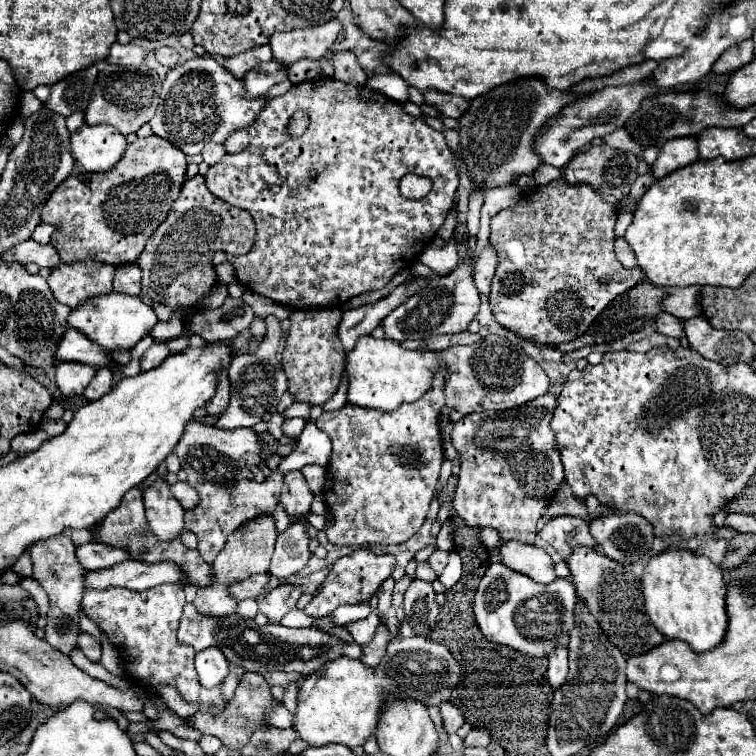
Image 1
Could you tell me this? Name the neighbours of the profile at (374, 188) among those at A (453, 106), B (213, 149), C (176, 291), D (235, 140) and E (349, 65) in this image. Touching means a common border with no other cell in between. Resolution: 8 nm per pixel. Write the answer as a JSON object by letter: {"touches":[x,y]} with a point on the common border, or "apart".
{"A":"apart","B":{"touches":[219,161]},"C":{"touches":[236,207]},"D":{"touches":[244,148]},"E":{"touches":[351,84]}}

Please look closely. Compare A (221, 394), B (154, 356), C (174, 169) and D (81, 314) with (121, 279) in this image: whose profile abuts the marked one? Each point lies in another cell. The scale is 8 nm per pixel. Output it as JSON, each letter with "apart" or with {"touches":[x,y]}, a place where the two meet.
{"A":"apart","B":"apart","C":{"touches":[126,262]},"D":{"touches":[124,293]}}

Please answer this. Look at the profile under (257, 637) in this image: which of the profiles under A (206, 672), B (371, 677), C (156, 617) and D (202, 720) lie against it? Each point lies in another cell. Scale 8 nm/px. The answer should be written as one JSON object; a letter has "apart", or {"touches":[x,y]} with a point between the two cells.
{"A":{"touches":[218,649]},"B":{"touches":[322,665]},"C":{"touches":[177,631]},"D":{"touches":[254,672]}}

